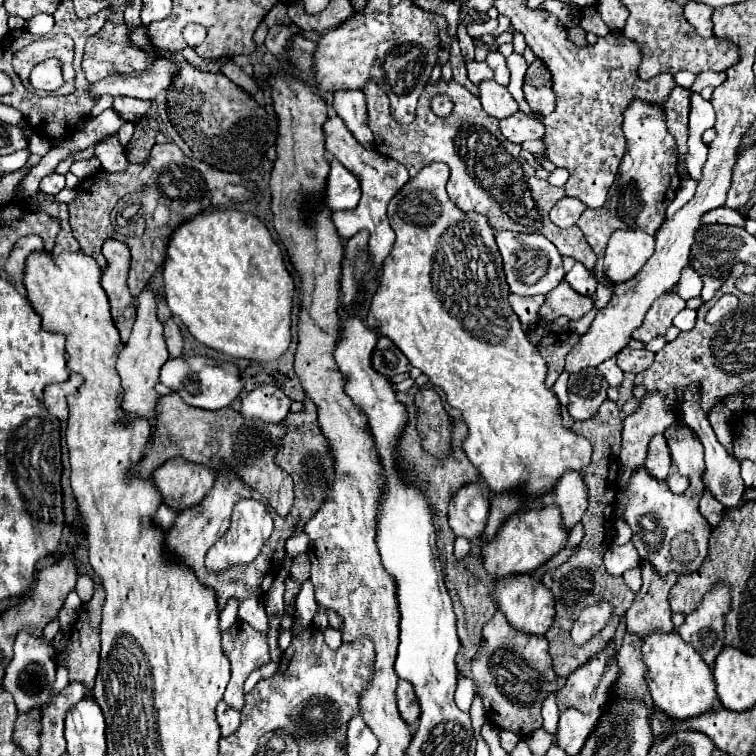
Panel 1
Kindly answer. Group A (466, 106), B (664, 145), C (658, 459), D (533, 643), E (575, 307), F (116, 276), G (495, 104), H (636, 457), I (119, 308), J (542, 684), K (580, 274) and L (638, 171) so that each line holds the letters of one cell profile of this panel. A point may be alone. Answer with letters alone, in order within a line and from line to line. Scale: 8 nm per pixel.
A
B L
C
D J
E
F I
G
H
K

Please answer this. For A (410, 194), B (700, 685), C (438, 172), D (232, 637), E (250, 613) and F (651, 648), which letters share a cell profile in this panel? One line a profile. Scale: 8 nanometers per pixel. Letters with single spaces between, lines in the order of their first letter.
A C
B F
D
E

